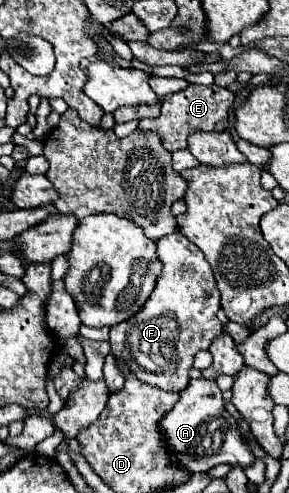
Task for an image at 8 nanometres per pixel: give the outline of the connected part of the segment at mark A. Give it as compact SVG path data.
M191 379L189 387L179 393L179 401L173 405L173 409L159 419L159 431L165 437L165 447L171 461L189 473L209 471L219 463L247 467L255 459L253 451L239 435L235 419L223 407L221 389L209 379Z

